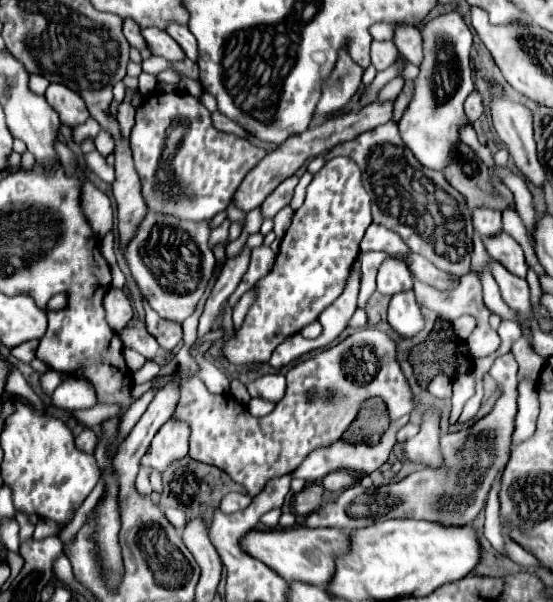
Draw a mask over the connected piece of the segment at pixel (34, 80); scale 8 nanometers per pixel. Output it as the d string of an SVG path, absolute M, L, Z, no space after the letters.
M30 74L30 82L28 82L28 88L34 92L34 94L44 94L44 90L48 88L48 80L44 76L38 76L38 74Z

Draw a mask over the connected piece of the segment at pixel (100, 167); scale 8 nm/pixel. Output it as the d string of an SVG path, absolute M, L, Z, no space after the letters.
M92 151L84 155L84 165L94 174L100 176L104 182L114 182L114 166L107 164L106 159L101 157L98 151Z

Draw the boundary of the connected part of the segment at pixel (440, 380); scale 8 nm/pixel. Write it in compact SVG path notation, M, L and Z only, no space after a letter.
M438 374L432 378L430 386L428 386L428 392L436 398L450 398L452 396L452 380L444 374Z

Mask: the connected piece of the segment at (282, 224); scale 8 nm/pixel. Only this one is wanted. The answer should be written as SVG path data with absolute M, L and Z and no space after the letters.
M286 206L286 208L282 208L282 210L274 216L274 232L278 234L278 238L282 238L282 234L284 234L286 228L290 226L292 214L294 214L294 210L292 210L290 206Z

